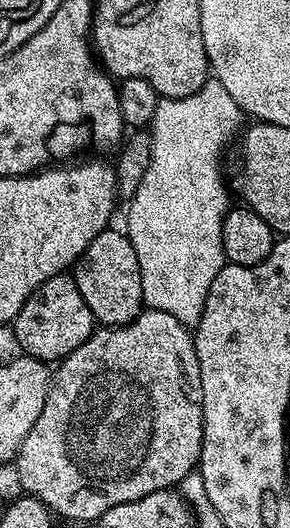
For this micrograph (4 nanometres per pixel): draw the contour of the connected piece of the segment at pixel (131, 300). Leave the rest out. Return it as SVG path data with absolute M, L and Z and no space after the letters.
M115 227L102 230L77 259L74 276L86 307L90 307L93 322L101 326L128 325L145 308L142 271L127 232L119 233Z

